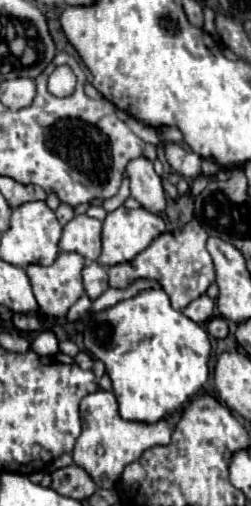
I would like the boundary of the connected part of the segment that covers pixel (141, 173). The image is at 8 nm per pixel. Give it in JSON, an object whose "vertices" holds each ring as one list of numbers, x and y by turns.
{"vertices":[[136,158,128,164,126,174,130,178,132,198,142,204,152,214,160,214,166,210,166,192,162,188,160,176,154,172,152,162,148,158]]}

